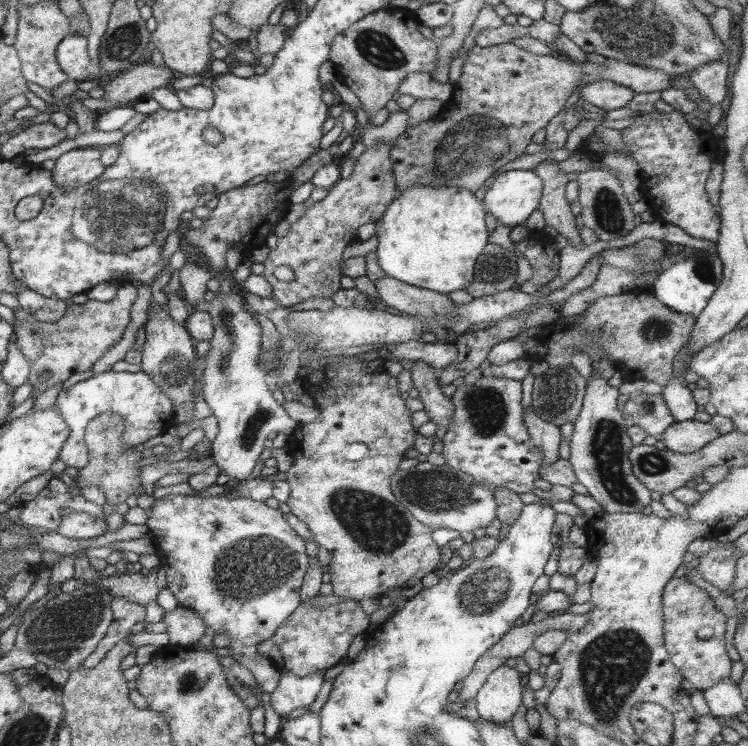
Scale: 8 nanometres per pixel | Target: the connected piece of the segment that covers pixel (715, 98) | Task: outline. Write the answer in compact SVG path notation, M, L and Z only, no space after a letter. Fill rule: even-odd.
M717 60L717 62L697 66L691 72L687 72L687 78L701 92L701 96L705 96L711 104L721 102L729 90L725 86L725 80L727 80L725 60Z

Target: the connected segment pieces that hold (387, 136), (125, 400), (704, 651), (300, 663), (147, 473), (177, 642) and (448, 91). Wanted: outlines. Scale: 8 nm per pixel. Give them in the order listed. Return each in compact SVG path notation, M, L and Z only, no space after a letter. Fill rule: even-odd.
M391 108L387 120L381 124L381 126L371 126L371 128L363 128L363 144L365 148L371 148L375 144L389 144L389 142L395 142L397 136L401 136L407 128L407 112L403 110L397 110L397 108Z
M101 372L85 382L77 382L67 390L61 390L57 394L55 404L59 406L61 418L71 428L69 438L61 446L59 460L67 464L67 468L85 468L89 462L89 450L85 444L85 428L87 424L105 412L115 412L125 422L123 432L119 434L119 442L127 448L135 448L137 444L147 442L149 438L155 438L159 434L165 434L175 426L175 412L173 412L173 400L165 396L149 376L143 372Z
M683 576L683 578L671 578L669 584L665 584L661 604L663 604L663 640L665 640L663 646L669 654L671 664L679 670L683 680L691 682L691 686L699 692L705 692L707 688L719 684L721 680L727 680L731 672L731 660L727 658L723 636L729 618L715 608L711 596ZM703 626L713 630L711 638L707 640L697 638L697 630Z
M315 598L301 602L301 608L293 612L275 632L273 638L257 644L257 652L271 660L279 670L287 670L297 676L307 676L309 672L329 670L333 664L341 664L349 656L349 648L353 648L351 640L365 632L369 616L365 616L359 608L359 602L339 602L325 608L311 608L309 604Z
M205 458L201 462L193 462L193 460L179 460L179 462L153 462L153 464L145 464L141 468L141 484L143 484L143 490L145 494L153 494L153 486L157 480L161 480L161 476L165 474L175 474L175 472L189 472L189 474L197 474L205 468L209 468L213 462L213 458Z
M181 606L175 608L173 612L167 612L163 616L163 622L167 626L165 632L169 634L169 646L181 646L181 648L197 644L205 636L205 630L209 628L197 612Z
M413 72L407 74L403 78L403 82L399 84L399 94L409 94L413 98L421 98L421 100L431 100L431 102L439 102L439 104L447 104L449 98L453 96L455 86L453 84L439 84L431 78L431 74L425 72Z

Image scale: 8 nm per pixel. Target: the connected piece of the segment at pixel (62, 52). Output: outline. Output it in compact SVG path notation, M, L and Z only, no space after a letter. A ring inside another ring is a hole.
M65 36L55 50L55 58L59 68L69 76L69 80L85 82L91 80L93 74L89 74L91 56L87 50L87 38L83 36Z

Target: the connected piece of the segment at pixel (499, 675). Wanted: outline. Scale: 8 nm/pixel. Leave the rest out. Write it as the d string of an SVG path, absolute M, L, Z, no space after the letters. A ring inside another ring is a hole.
M507 664L497 666L487 680L483 682L481 690L477 692L475 708L481 720L493 724L509 724L517 708L521 708L521 678L515 668Z

